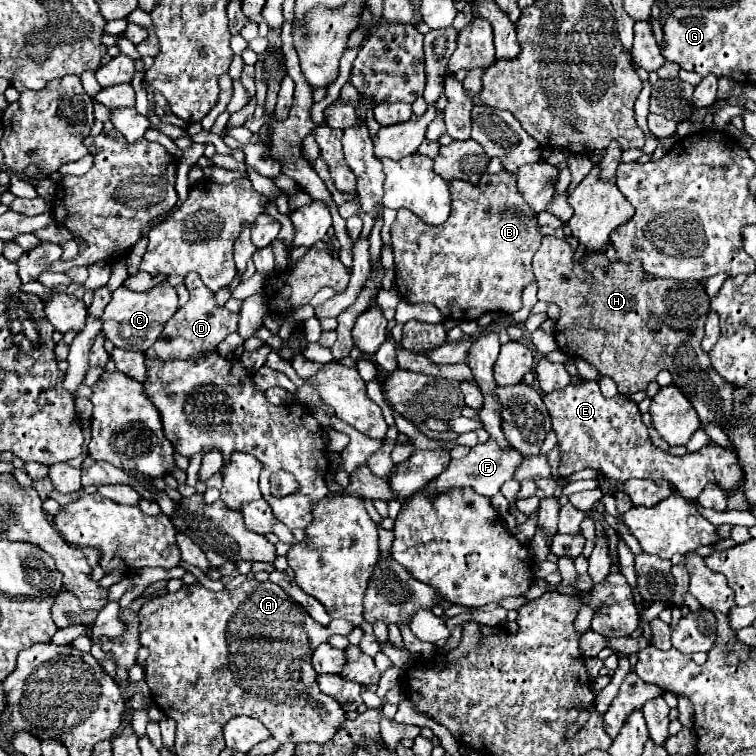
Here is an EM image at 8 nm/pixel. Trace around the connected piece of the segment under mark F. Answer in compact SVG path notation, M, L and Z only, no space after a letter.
M486 441L482 445L476 445L474 449L470 449L470 453L464 457L464 459L452 459L448 469L444 469L436 479L432 479L426 489L422 489L424 495L428 497L434 497L434 495L440 495L440 493L446 493L450 489L456 489L456 487L470 487L474 493L478 495L484 495L484 497L494 497L502 483L512 479L516 467L520 465L522 461L522 453L512 449L512 451L502 451L496 441Z

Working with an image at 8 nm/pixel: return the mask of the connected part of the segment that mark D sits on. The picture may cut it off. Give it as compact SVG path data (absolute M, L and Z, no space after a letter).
M196 273L186 275L186 289L190 293L190 301L180 307L174 317L164 325L162 335L156 339L152 349L146 351L146 357L158 361L172 361L172 359L196 359L202 357L204 351L212 351L228 333L238 329L238 315L230 313L226 307L214 305L214 293L202 283Z

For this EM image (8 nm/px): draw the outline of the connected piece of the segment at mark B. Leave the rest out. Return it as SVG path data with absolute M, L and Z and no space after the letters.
M506 171L498 173L498 175L490 175L484 173L482 179L472 185L468 181L448 181L448 189L452 195L452 213L448 217L448 221L444 225L424 225L424 221L420 221L420 217L416 217L410 209L400 209L396 215L396 221L390 229L392 235L392 247L394 247L394 261L396 261L396 291L400 291L400 297L408 303L432 303L440 309L440 313L444 317L456 319L456 321L468 321L468 319L478 319L480 315L488 313L488 311L502 311L502 313L516 313L522 307L522 289L526 283L534 281L534 273L532 273L532 257L536 253L536 249L540 247L542 235L538 233L538 225L536 225L536 213L530 209L530 205L522 199L522 195L516 189L516 175L510 175Z

